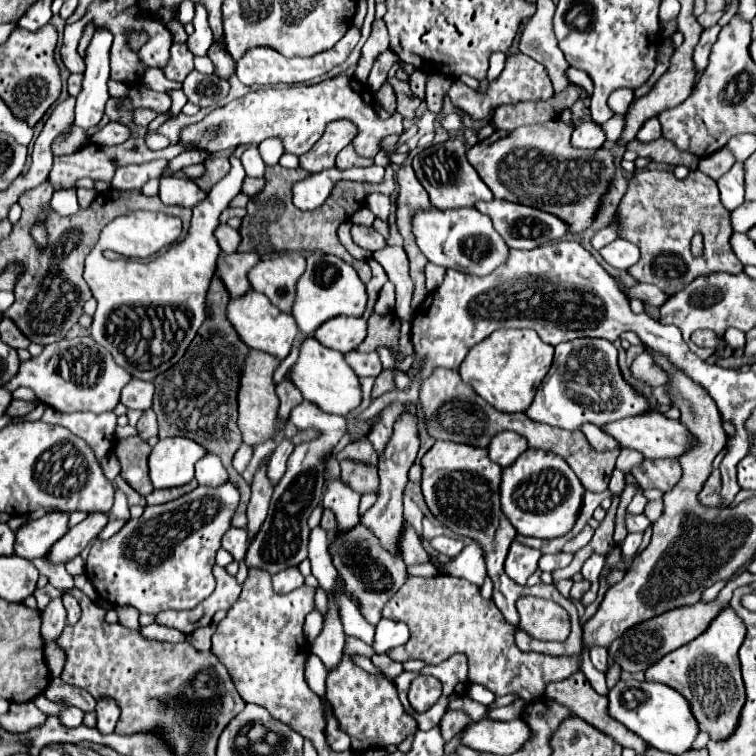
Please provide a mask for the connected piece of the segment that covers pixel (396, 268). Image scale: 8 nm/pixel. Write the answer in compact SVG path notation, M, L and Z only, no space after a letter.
M390 246L376 250L374 260L380 262L384 272L388 274L388 280L396 286L396 314L400 316L402 322L410 320L412 316L412 294L414 294L414 284L409 273L409 261L406 258L404 248L400 246Z

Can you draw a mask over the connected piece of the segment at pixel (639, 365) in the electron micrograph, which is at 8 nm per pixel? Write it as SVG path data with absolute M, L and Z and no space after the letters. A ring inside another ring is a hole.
M642 352L642 354L632 362L630 374L632 374L632 378L636 378L636 380L640 380L642 384L652 386L652 388L662 386L664 380L666 380L666 374L664 374L658 366L652 364L652 358L650 358L646 352Z

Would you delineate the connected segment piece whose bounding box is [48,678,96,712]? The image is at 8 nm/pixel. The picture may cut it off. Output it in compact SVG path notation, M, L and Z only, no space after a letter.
M54 678L48 688L50 688L50 700L52 702L75 706L84 712L95 710L96 700L90 698L90 694L86 694L86 690L78 690L76 686L62 682L62 678Z

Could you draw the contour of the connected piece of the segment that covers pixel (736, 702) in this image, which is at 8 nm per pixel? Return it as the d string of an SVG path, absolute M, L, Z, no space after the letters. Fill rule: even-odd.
M724 608L704 634L700 634L690 644L666 654L662 660L658 660L654 666L650 666L646 670L648 682L660 682L674 690L680 690L680 694L686 698L686 702L690 702L690 710L698 722L698 730L706 732L710 736L710 740L730 738L730 734L734 732L734 726L738 726L738 714L742 712L742 706L746 702L746 690L744 690L744 682L740 676L740 662L738 662L738 648L744 642L744 634L746 634L746 628L744 628L742 620L734 614L732 608Z

